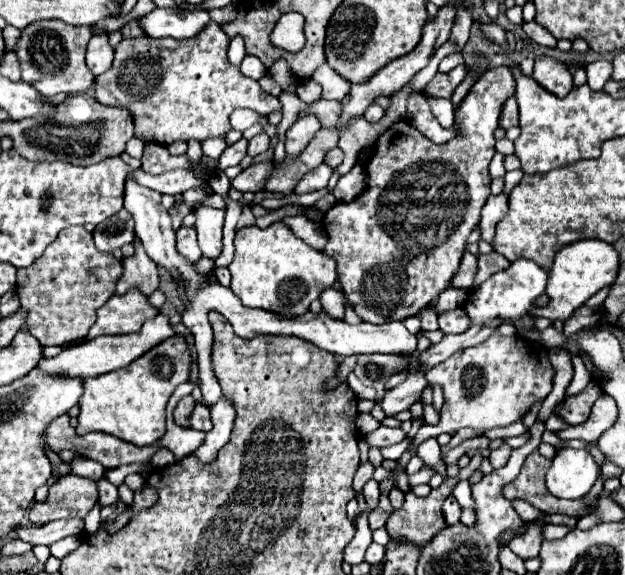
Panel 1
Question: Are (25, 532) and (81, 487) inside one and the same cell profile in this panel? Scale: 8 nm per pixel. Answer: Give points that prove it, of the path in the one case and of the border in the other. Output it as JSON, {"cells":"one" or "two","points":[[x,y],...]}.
{"cells":"two","points":[[28,523],[34,526],[45,526],[46,524],[49,524],[50,522],[59,519],[83,519]]}

